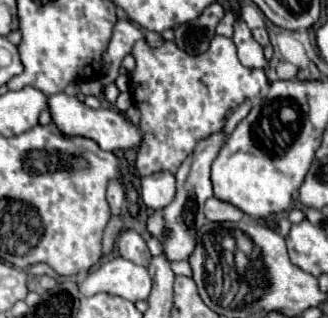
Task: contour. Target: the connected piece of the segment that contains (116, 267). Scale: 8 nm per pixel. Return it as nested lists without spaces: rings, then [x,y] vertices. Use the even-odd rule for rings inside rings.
[[[117,256],[113,260],[103,262],[99,268],[91,270],[83,280],[79,280],[79,292],[83,296],[107,292],[121,296],[129,302],[137,302],[147,300],[151,292],[151,278],[147,268]]]

